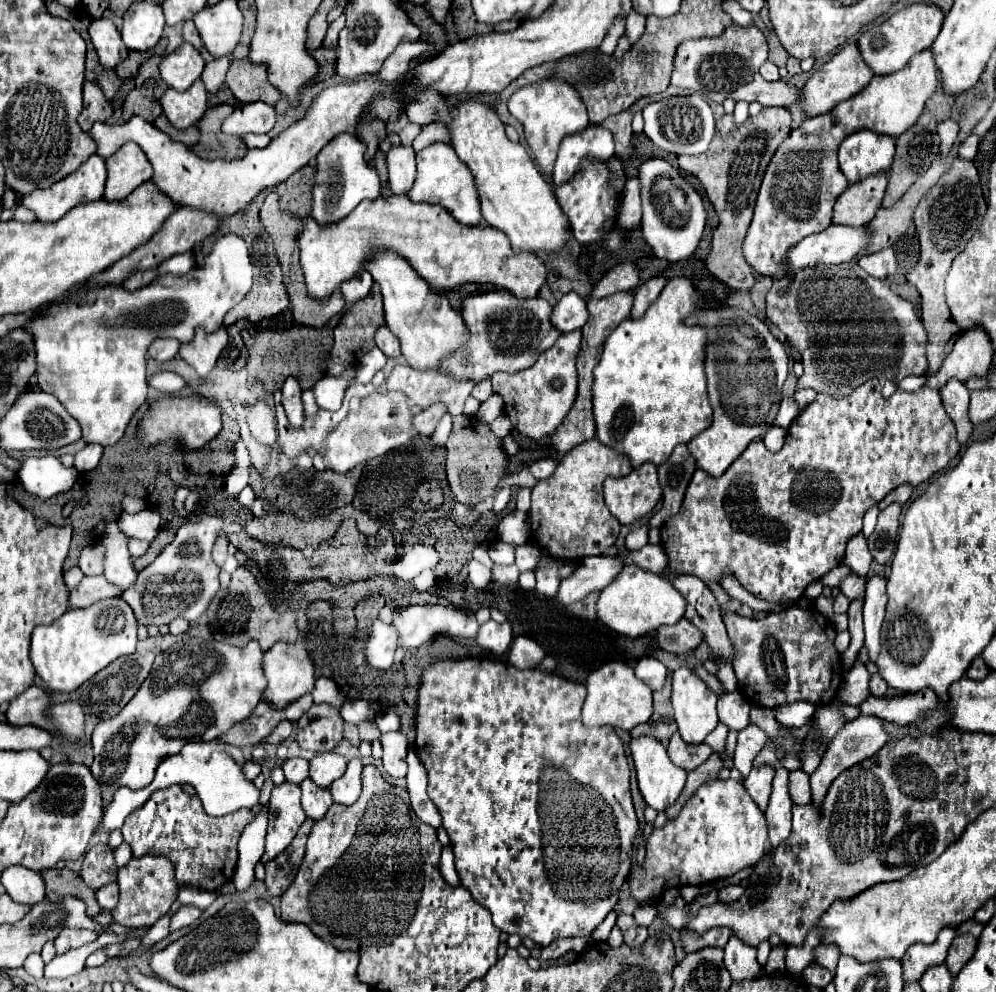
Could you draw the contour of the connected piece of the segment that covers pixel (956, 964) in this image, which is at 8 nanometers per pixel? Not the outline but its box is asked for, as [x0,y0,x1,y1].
[946,934,978,976]

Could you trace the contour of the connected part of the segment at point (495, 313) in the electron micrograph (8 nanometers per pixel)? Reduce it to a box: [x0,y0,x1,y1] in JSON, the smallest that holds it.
[442,290,560,380]

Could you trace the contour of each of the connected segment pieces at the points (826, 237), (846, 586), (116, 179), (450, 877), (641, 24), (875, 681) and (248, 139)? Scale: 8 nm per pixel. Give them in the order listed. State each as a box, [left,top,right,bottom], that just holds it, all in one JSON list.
[[782,226,870,278],[840,574,866,600],[104,142,152,200],[440,846,460,886],[626,10,646,44],[870,674,888,696],[242,134,270,148]]

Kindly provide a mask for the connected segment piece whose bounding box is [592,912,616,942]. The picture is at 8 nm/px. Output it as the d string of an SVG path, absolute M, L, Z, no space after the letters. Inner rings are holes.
M610 912L610 914L606 916L606 920L604 920L604 922L596 928L596 932L592 934L592 940L594 940L594 942L606 942L610 930L614 928L614 922L616 922L616 912Z

